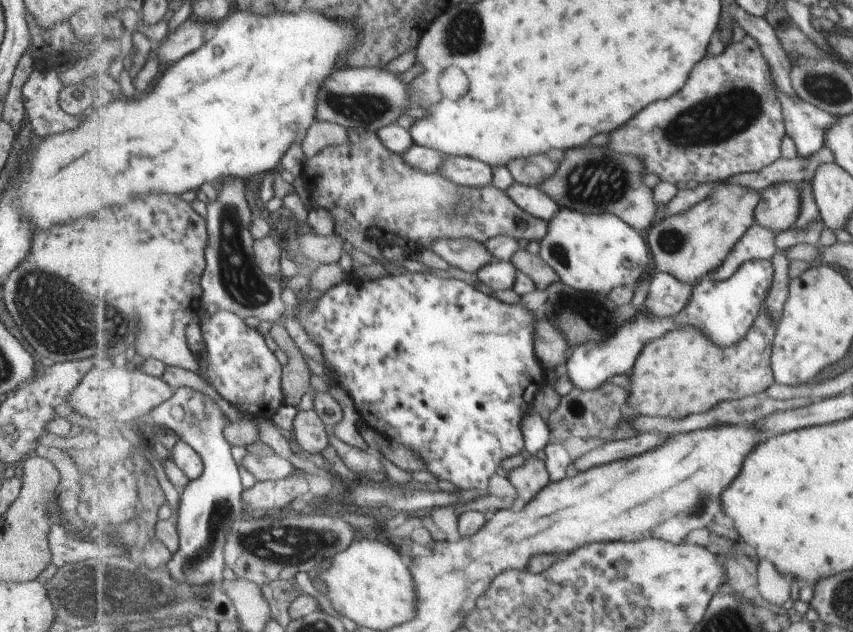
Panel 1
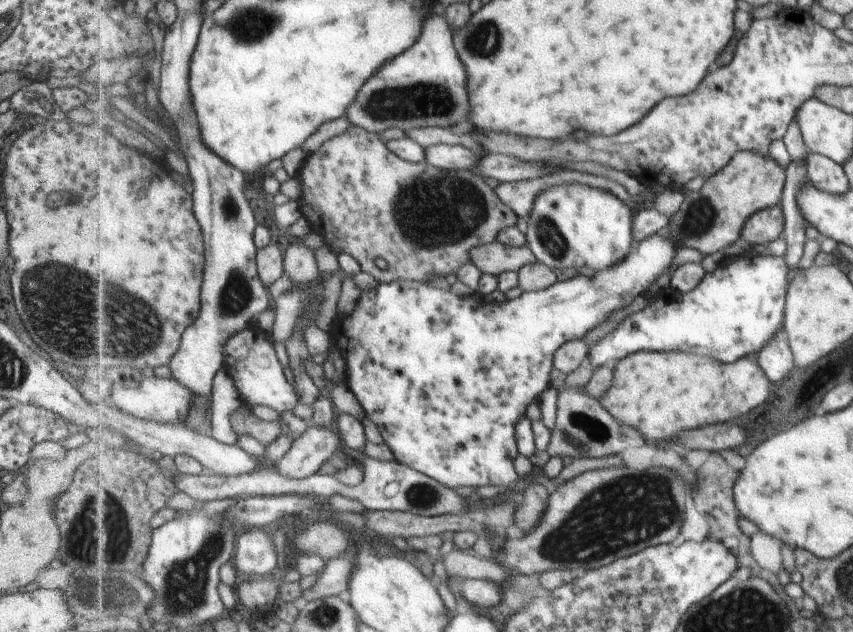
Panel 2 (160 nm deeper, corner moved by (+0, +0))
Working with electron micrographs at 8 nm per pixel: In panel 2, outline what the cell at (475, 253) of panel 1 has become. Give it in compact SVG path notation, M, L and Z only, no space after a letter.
M497 240L494 243L484 244L473 250L473 264L482 273L500 275L507 271L517 271L527 265L539 262L531 247L511 246Z

